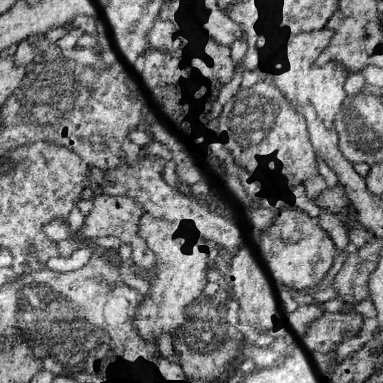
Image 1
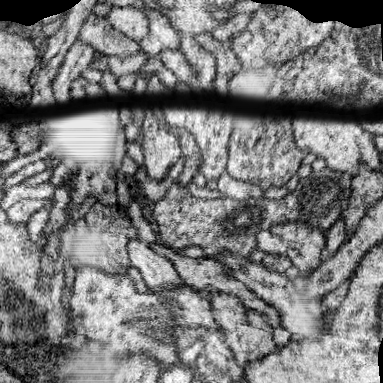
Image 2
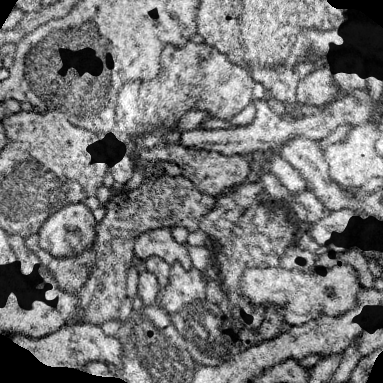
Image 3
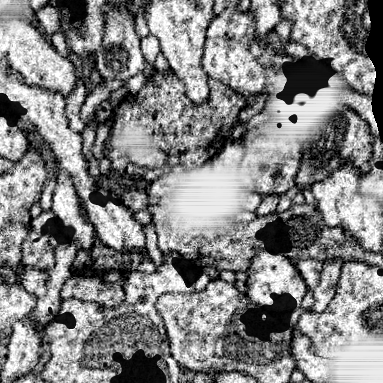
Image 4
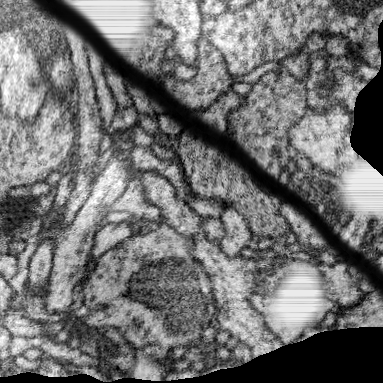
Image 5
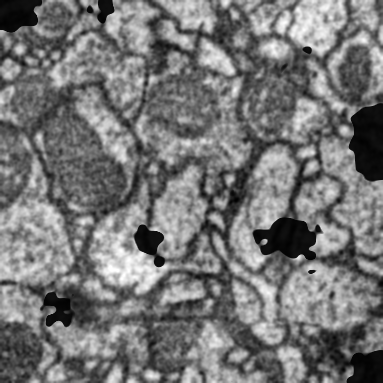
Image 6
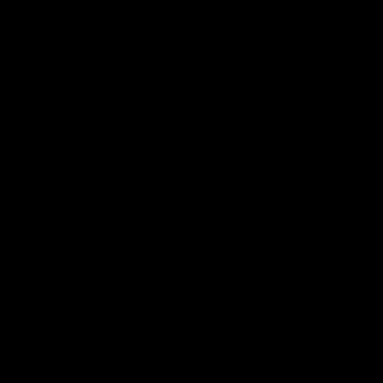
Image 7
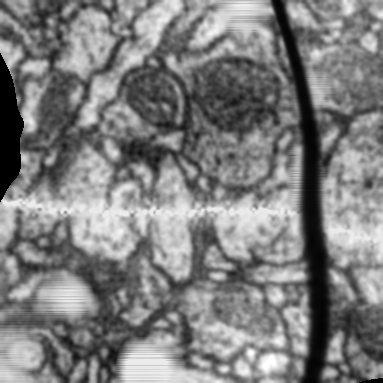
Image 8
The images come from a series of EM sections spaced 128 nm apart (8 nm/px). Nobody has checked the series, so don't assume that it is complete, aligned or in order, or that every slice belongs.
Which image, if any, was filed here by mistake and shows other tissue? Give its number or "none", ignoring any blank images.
none

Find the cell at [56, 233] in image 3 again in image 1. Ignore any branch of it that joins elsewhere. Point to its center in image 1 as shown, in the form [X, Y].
[296, 253]

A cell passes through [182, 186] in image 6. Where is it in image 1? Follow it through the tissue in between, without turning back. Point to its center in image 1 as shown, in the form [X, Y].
[183, 269]

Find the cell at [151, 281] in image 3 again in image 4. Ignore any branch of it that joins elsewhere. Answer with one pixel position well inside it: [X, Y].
[270, 202]

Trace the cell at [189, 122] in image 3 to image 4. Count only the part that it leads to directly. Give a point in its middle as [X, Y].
[67, 207]

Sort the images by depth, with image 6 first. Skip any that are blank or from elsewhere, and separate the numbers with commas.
6, 8, 1, 2, 5, 4, 3

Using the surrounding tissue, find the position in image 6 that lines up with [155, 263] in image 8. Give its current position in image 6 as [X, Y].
[257, 278]

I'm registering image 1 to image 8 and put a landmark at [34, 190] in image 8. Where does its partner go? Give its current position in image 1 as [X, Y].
[378, 192]

